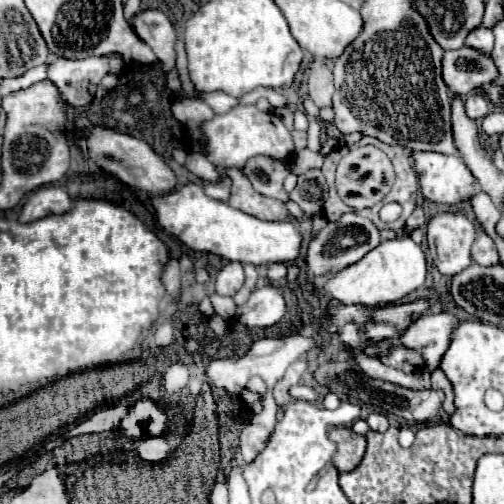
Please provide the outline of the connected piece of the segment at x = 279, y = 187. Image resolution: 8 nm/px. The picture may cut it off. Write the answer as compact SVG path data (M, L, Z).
M253 157L245 165L245 175L249 177L253 189L265 197L289 201L289 193L283 189L283 179L289 175L289 165L285 161L275 161L269 157Z

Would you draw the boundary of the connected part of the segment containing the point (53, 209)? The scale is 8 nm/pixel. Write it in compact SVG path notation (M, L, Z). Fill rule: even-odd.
M43 187L29 195L27 203L23 205L23 211L19 215L21 223L31 223L47 215L63 215L71 209L71 199L65 189L61 187Z

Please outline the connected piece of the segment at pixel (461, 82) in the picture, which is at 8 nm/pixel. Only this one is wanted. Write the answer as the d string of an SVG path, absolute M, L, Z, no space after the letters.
M467 45L443 55L443 79L447 87L465 97L479 91L483 85L497 81L497 65L487 53L477 53Z

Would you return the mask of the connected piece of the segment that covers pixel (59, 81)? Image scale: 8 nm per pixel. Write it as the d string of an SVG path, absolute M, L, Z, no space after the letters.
M89 57L83 61L57 59L47 67L47 79L57 85L61 99L71 107L83 107L93 101L99 81L107 75L109 57Z

